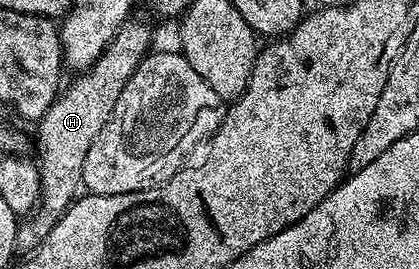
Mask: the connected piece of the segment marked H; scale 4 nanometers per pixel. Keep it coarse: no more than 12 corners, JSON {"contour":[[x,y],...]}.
{"contour":[[129,19],[37,122],[39,204],[33,251],[83,184],[85,155],[151,49]]}

